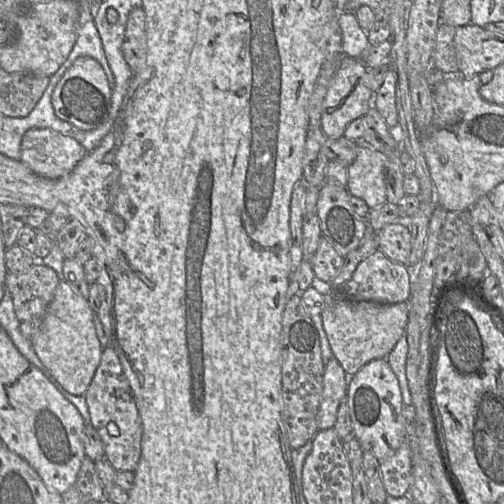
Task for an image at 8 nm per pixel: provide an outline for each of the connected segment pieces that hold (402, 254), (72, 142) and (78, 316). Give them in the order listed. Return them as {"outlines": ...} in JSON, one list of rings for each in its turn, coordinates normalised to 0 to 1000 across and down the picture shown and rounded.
{"outlines":[[[[794,442],[764,446],[748,458],[748,488],[778,518],[810,528],[817,498],[812,450]]],[[[65,254],[44,272],[40,319],[77,349],[117,355],[141,341],[173,304],[143,270],[99,254]]],[[[127,554],[119,556],[85,635],[62,673],[65,692],[105,750],[139,782],[167,786],[196,726],[204,688],[185,637],[187,617],[175,593],[151,579]]]]}

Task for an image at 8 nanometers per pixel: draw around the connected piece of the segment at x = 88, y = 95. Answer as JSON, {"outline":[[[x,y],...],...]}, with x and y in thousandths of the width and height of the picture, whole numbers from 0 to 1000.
{"outline":[[[157,113],[127,145],[103,187],[109,226],[139,244],[151,258],[177,260],[204,248],[220,218],[222,177],[194,121],[181,113]]]}

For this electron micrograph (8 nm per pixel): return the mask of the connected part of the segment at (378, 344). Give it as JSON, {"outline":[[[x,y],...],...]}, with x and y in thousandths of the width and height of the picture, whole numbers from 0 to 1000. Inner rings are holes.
{"outline":[[[647,587],[647,605],[637,621],[661,706],[692,744],[706,742],[738,714],[768,708],[804,663],[810,625],[810,599],[752,603],[665,587]]]}

